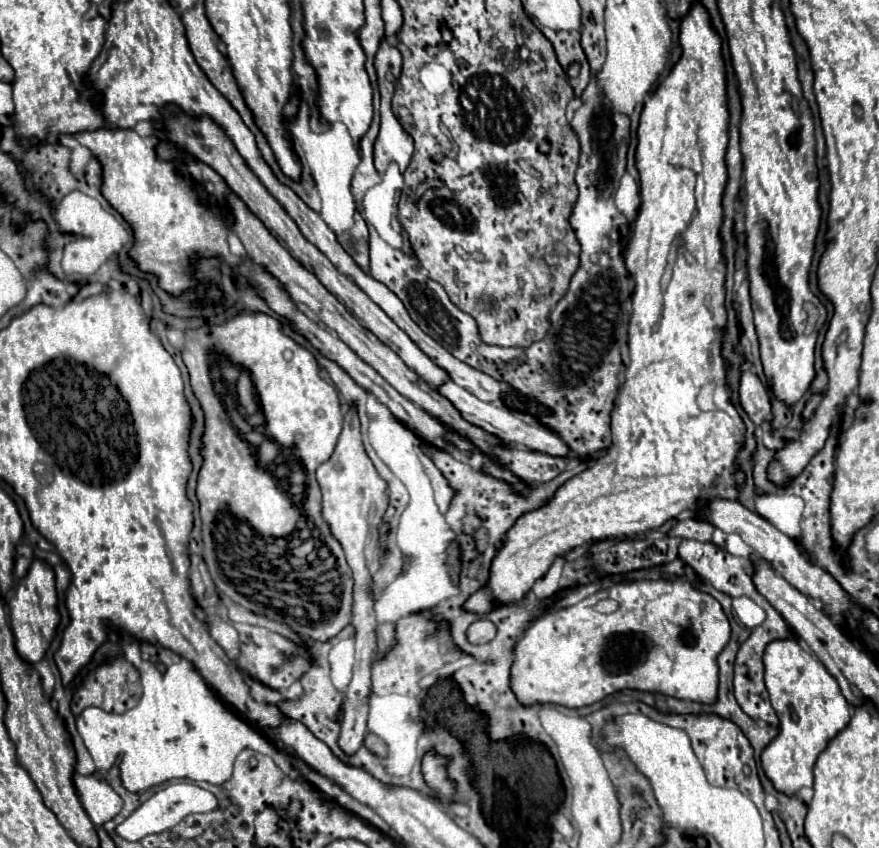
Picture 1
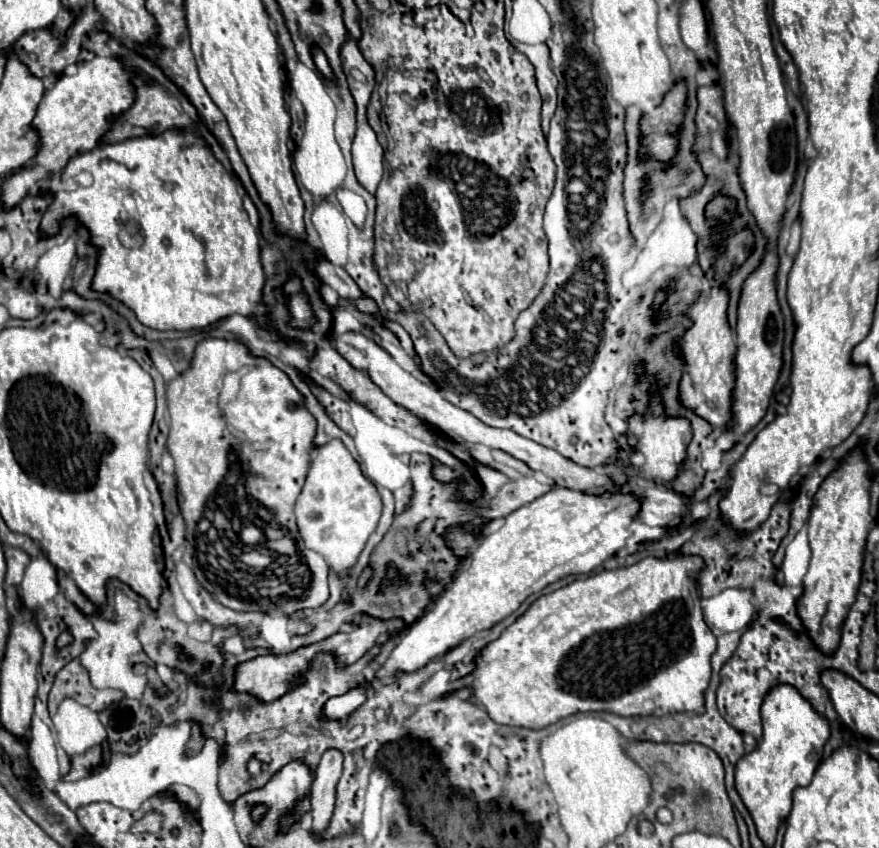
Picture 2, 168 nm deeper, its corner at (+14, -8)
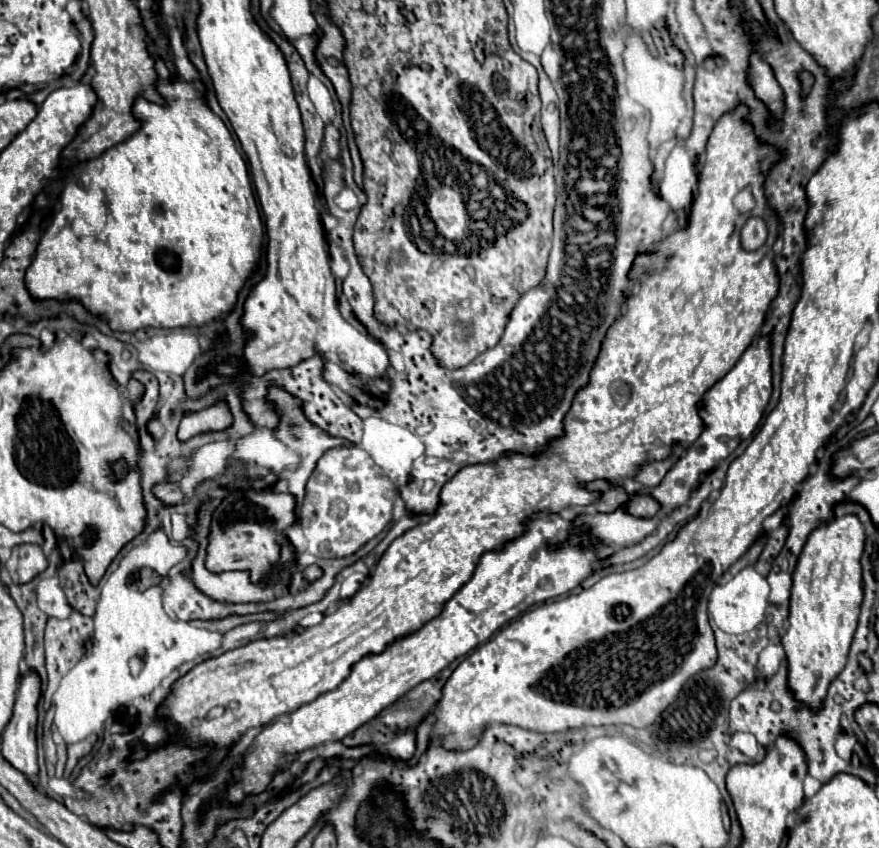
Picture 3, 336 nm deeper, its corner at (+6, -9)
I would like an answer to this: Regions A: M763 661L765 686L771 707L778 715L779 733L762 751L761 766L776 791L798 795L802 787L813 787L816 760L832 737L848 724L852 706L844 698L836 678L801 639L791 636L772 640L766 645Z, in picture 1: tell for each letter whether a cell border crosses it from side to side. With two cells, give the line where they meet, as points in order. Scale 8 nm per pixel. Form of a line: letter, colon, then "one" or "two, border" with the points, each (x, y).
A: one

